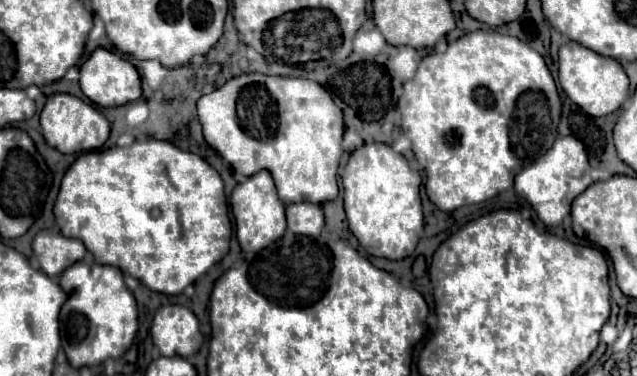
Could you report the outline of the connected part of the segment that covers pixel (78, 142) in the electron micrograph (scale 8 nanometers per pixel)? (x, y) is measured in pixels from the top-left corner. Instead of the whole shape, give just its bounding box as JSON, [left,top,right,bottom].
[41,93,111,153]

